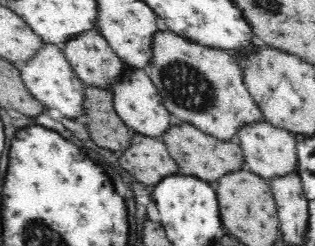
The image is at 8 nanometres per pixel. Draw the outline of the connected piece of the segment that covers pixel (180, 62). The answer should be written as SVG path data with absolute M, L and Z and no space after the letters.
M158 29L150 38L150 60L147 61L146 69L172 118L189 122L202 132L221 137L222 140L235 139L234 132L238 124L263 119L262 111L245 87L232 55L224 48L212 48L208 44L200 44L170 29Z

